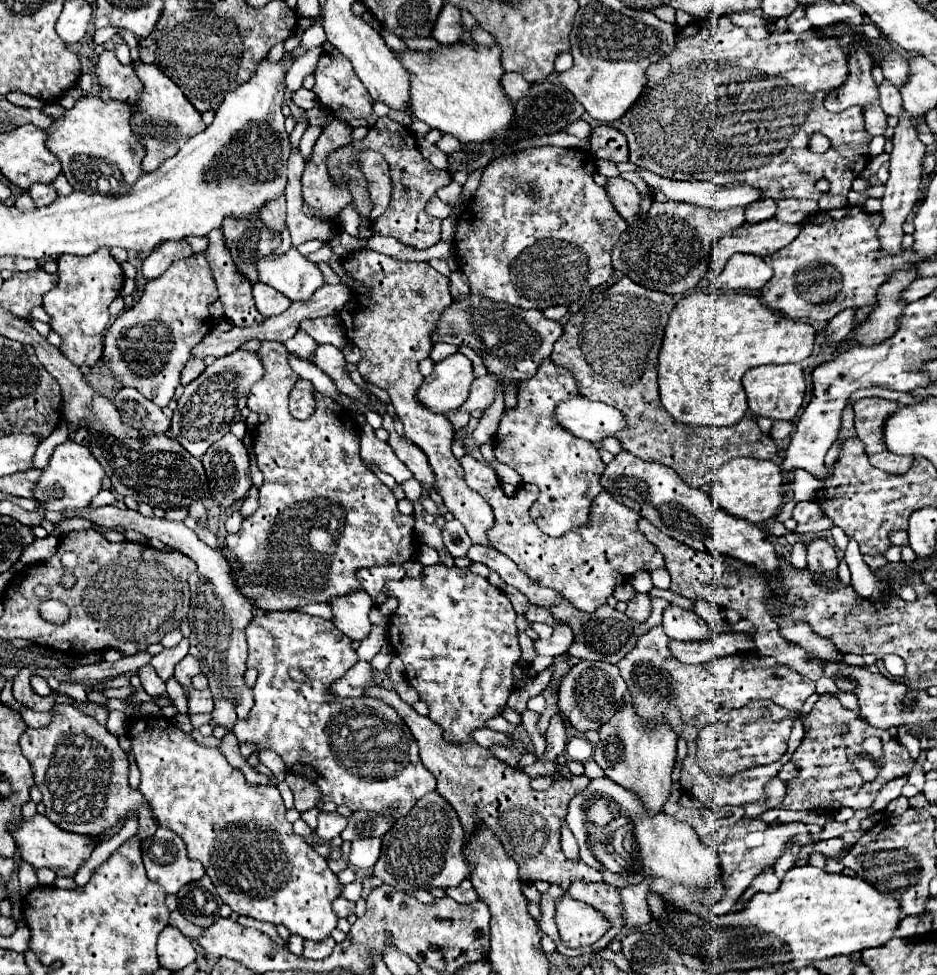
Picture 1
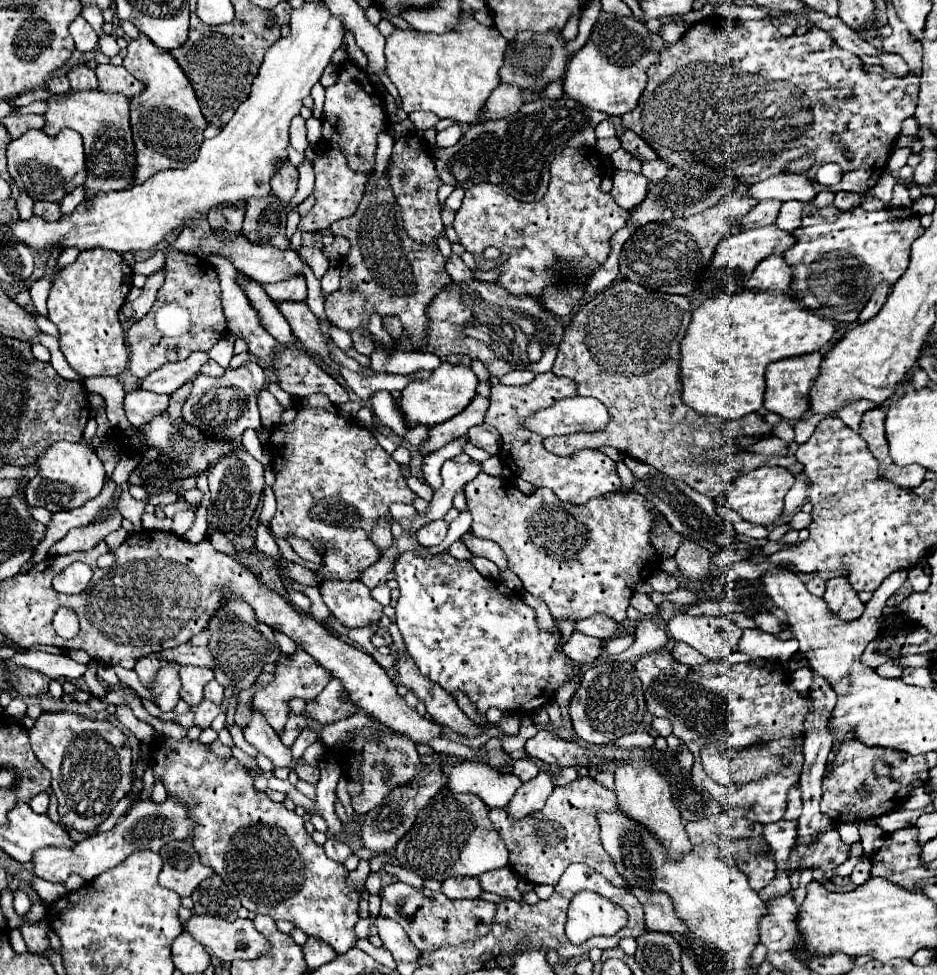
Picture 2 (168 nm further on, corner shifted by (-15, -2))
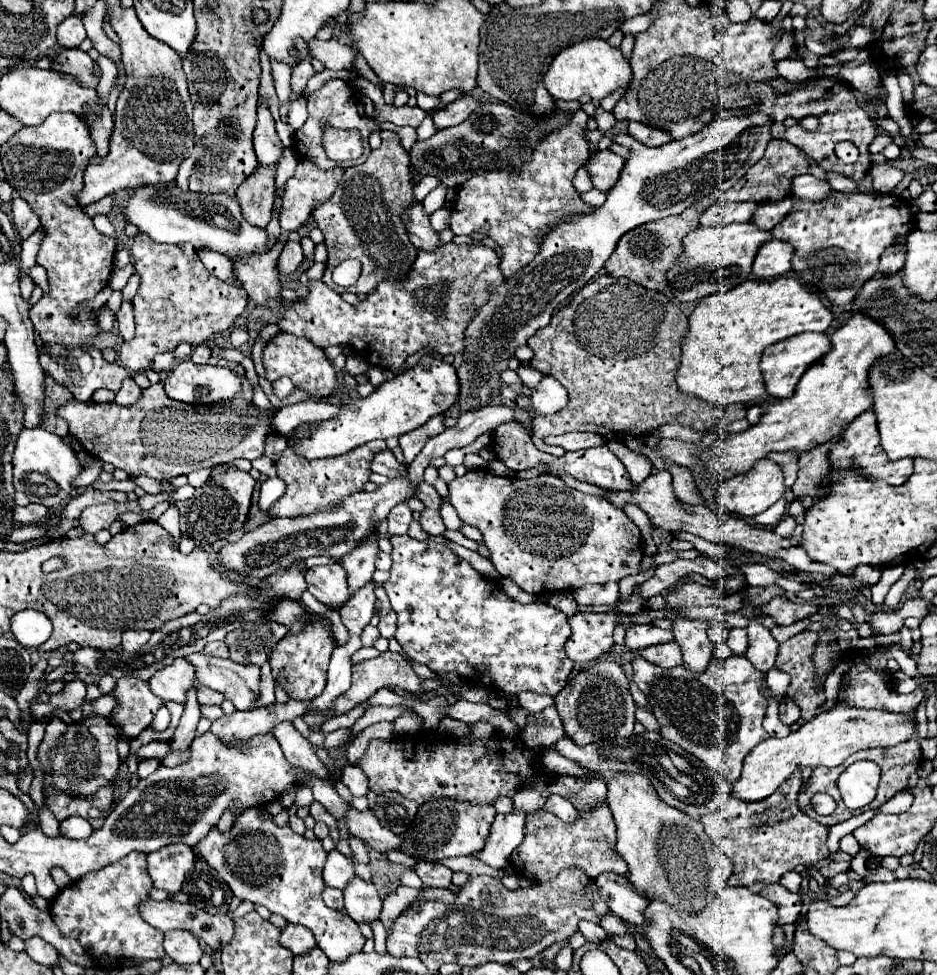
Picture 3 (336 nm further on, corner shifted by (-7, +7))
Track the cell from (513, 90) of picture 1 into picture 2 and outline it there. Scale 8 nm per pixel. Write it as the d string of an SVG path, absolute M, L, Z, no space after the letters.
M498 84L496 90L492 90L488 102L484 104L484 114L480 114L480 122L508 118L520 106L522 106L522 90L518 86Z

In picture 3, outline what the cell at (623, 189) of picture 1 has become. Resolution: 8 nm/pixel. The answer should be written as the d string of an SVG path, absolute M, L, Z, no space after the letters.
M600 151L596 153L594 161L588 161L588 171L590 171L590 179L594 183L596 189L608 193L620 179L620 173L624 169L624 161L620 155L612 153L612 151Z

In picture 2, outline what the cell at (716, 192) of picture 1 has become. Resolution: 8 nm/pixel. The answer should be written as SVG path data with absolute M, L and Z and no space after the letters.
M778 174L750 186L750 196L756 200L798 200L810 202L816 198L812 180L804 174Z

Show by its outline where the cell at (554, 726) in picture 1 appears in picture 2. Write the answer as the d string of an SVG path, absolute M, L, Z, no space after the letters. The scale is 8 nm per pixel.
M548 766L548 770L542 770L534 780L522 784L518 788L518 792L514 794L512 802L506 806L508 816L524 818L528 814L534 814L534 812L542 810L546 798L554 790L554 782L552 782L550 772L558 772L558 770L560 770L558 766Z

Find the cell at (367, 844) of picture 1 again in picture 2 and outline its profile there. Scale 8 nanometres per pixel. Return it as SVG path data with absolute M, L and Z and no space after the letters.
M360 860L360 864L358 864L358 868L354 870L354 872L348 872L348 876L346 876L346 880L348 880L348 884L350 886L354 886L358 892L364 892L366 890L366 878L368 878L368 874L370 874L370 866L368 866L368 860Z

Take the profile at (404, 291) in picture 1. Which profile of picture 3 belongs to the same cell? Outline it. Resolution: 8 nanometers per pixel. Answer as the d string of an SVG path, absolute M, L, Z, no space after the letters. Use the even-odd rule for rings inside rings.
M382 131L382 145L370 153L362 165L348 167L344 171L342 183L332 195L328 205L320 205L312 215L322 229L328 247L328 261L322 281L332 287L336 293L364 293L370 295L376 291L378 283L386 279L406 281L408 273L416 261L418 249L412 245L404 213L410 205L416 203L414 185L410 179L410 155L400 145L400 139L392 131ZM346 259L358 259L362 263L360 279L350 287L338 287L332 281L332 271L336 263Z

